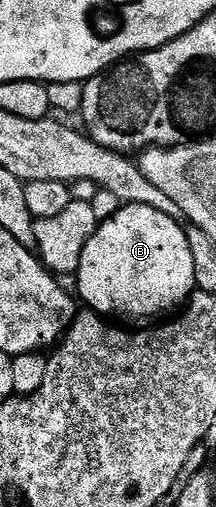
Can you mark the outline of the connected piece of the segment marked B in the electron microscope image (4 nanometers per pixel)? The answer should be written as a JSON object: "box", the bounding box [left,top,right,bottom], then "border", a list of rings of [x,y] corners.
{"box":[77,205,196,319],"border":[[[123,205],[108,221],[106,218],[100,224],[89,243],[85,243],[77,274],[79,293],[86,308],[104,319],[155,317],[158,313],[170,314],[186,302],[196,290],[193,255],[189,252],[186,228],[179,226],[171,216],[170,212],[162,213],[148,205]]]}

